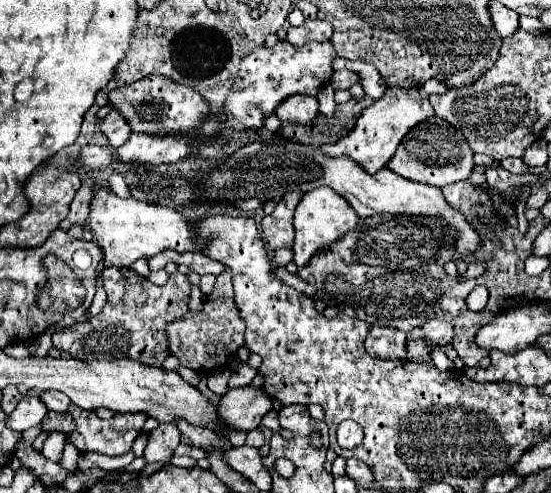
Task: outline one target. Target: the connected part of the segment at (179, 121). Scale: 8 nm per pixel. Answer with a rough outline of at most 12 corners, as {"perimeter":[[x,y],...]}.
{"perimeter":[[157,76],[111,90],[133,132],[193,134],[197,90]]}

